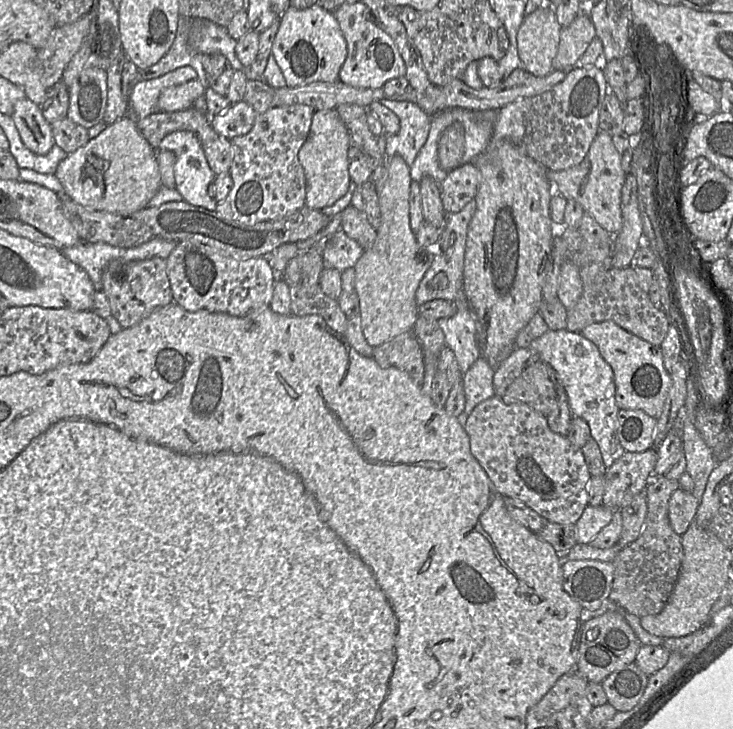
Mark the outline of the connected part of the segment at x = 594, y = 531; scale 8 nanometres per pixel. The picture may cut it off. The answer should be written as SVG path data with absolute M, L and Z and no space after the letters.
M587 505L581 517L574 524L577 544L588 544L591 540L609 524L615 510L604 506Z

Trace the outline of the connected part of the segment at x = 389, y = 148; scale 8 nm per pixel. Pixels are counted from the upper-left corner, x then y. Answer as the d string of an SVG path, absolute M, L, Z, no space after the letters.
M384 97L379 102L392 110L400 120L399 131L386 135L385 155L390 157L398 154L411 166L427 140L431 116L411 101Z

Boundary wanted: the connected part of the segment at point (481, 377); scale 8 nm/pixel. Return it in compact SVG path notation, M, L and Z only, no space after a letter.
M483 357L474 362L463 375L465 408L457 419L464 426L474 408L482 401L494 395L493 376L495 369Z

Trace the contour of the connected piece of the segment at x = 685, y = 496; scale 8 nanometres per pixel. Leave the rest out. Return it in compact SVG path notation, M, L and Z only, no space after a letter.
M676 489L668 503L669 522L675 533L682 536L697 512L699 502L691 492Z

